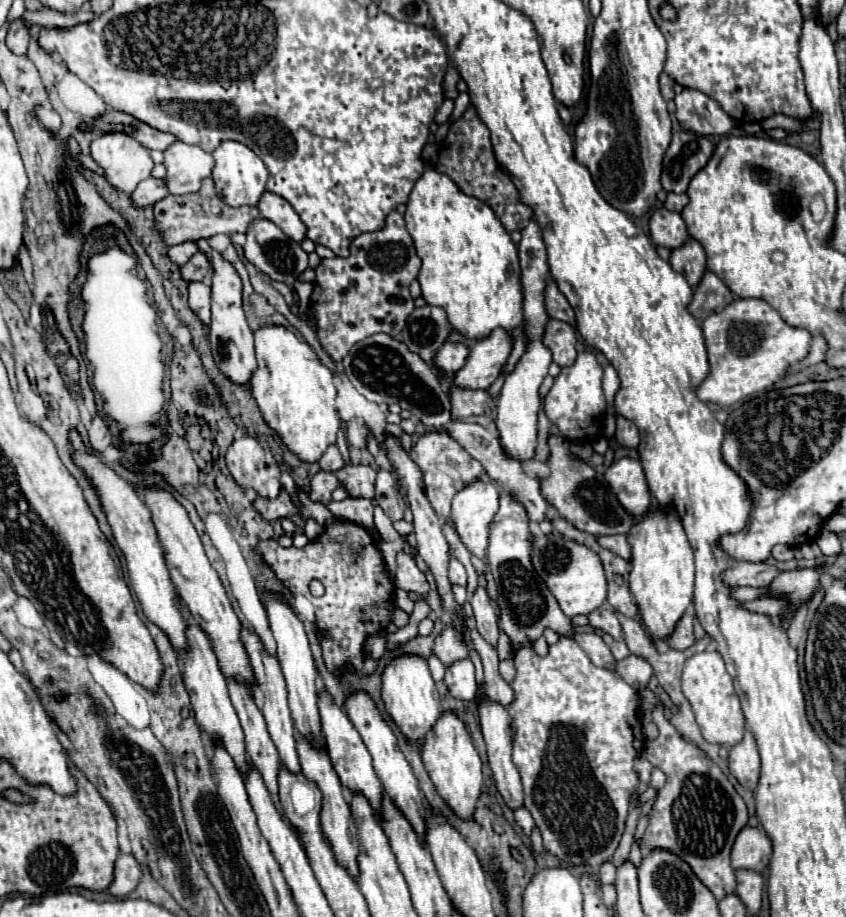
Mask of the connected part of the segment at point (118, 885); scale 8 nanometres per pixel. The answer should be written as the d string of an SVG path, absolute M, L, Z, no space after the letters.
M121 854L115 860L115 876L113 876L113 882L109 884L107 892L115 898L129 896L137 888L139 878L141 878L139 862L131 854Z

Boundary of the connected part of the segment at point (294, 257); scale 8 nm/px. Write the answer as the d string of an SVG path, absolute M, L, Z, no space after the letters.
M255 218L249 224L245 236L247 236L247 242L243 246L245 258L255 268L259 268L261 272L265 272L271 280L285 282L287 286L293 286L295 280L297 280L297 276L307 270L307 252L301 248L299 242L291 240L289 236L285 236L283 230L279 226L275 226L271 220L267 220L267 218Z

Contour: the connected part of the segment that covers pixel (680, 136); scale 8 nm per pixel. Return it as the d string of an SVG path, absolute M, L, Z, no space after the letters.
M687 130L673 134L673 140L663 158L663 188L675 194L685 192L691 178L709 162L713 150L715 146L705 136Z

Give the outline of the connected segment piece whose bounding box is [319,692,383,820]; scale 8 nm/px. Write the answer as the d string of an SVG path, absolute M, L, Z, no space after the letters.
M327 692L319 694L319 712L321 712L321 728L323 728L323 736L325 736L325 744L327 744L327 752L333 764L333 770L337 772L341 784L351 792L351 794L361 794L367 798L369 806L373 808L377 820L381 820L379 816L379 808L381 808L381 800L383 800L383 784L379 782L379 776L373 770L371 764L371 754L367 752L359 732L355 730L353 722L347 718L347 714L333 704L331 696Z

